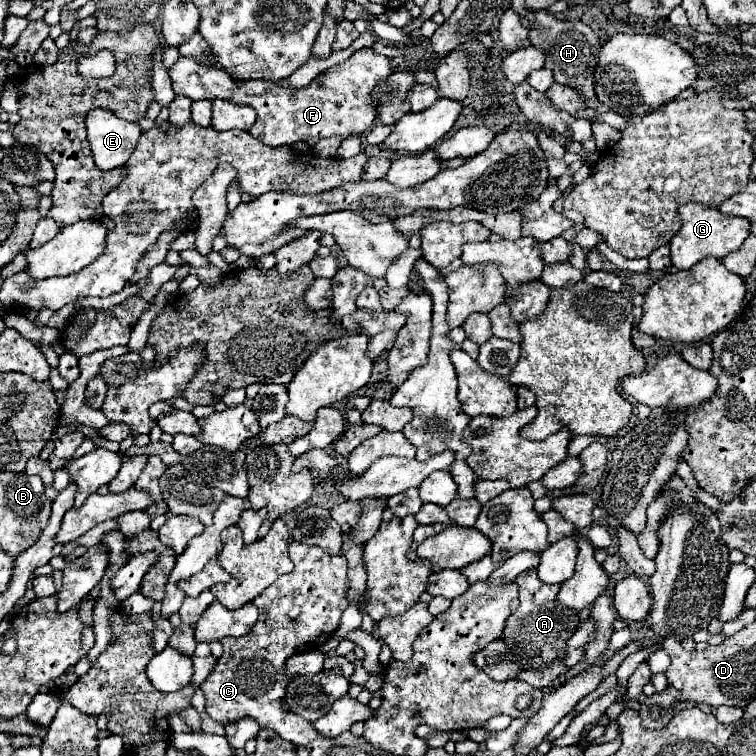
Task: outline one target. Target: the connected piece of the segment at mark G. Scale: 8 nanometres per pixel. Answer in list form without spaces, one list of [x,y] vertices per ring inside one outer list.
[[[684,204],[678,208],[678,216],[682,220],[682,228],[668,244],[672,266],[676,266],[678,270],[688,270],[706,256],[714,256],[714,258],[722,260],[726,254],[740,248],[740,244],[750,234],[748,220],[744,220],[740,216],[726,216],[720,210],[706,208],[702,204]]]

